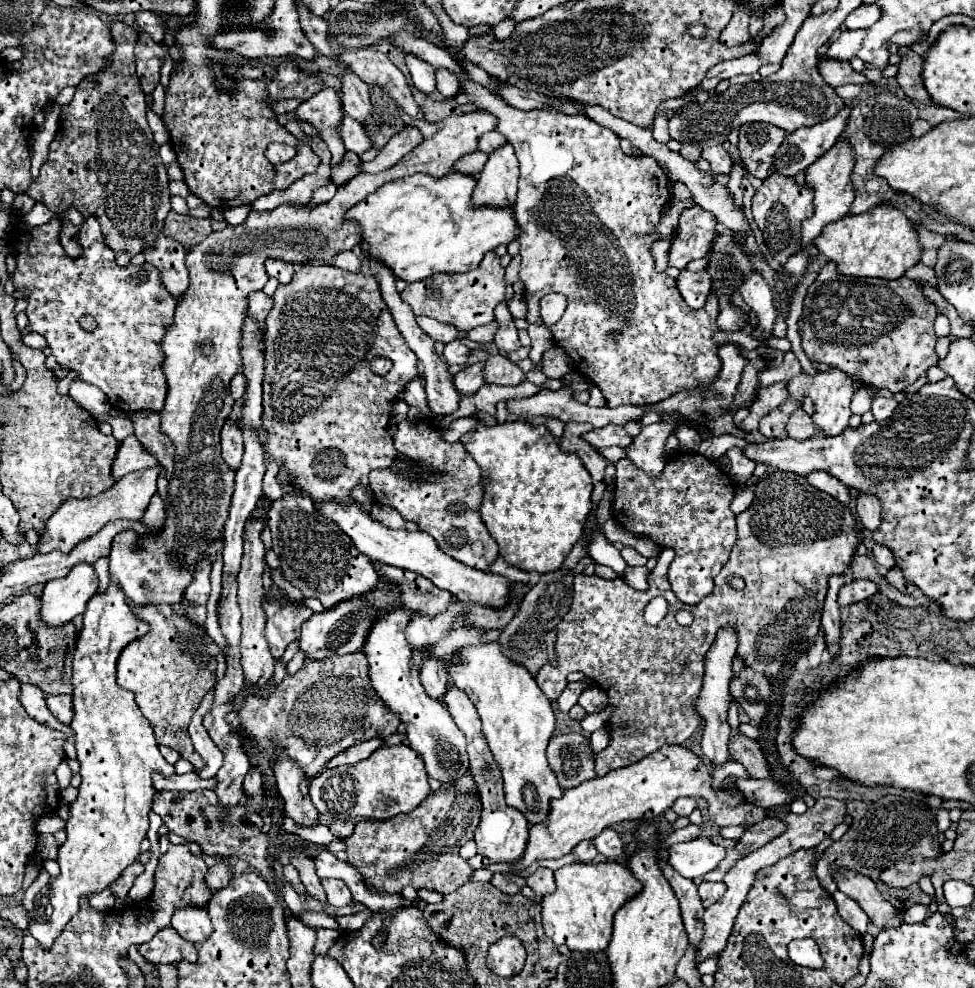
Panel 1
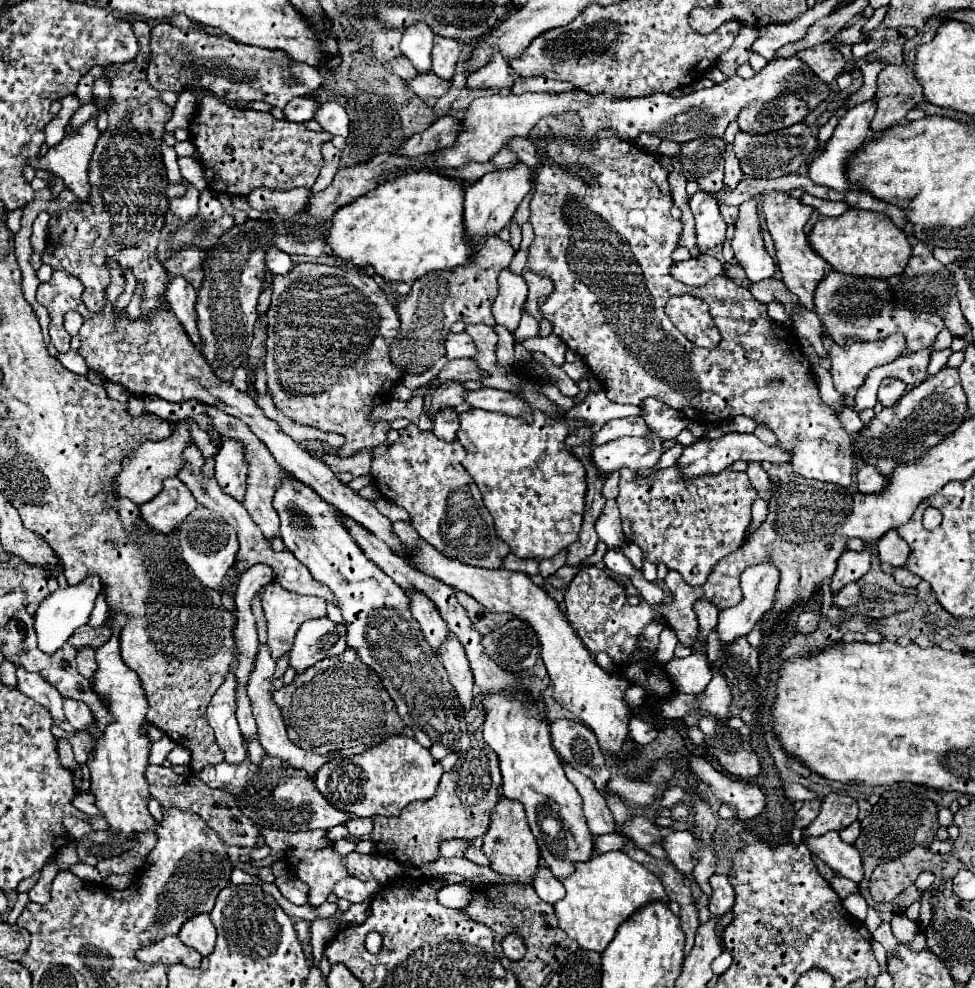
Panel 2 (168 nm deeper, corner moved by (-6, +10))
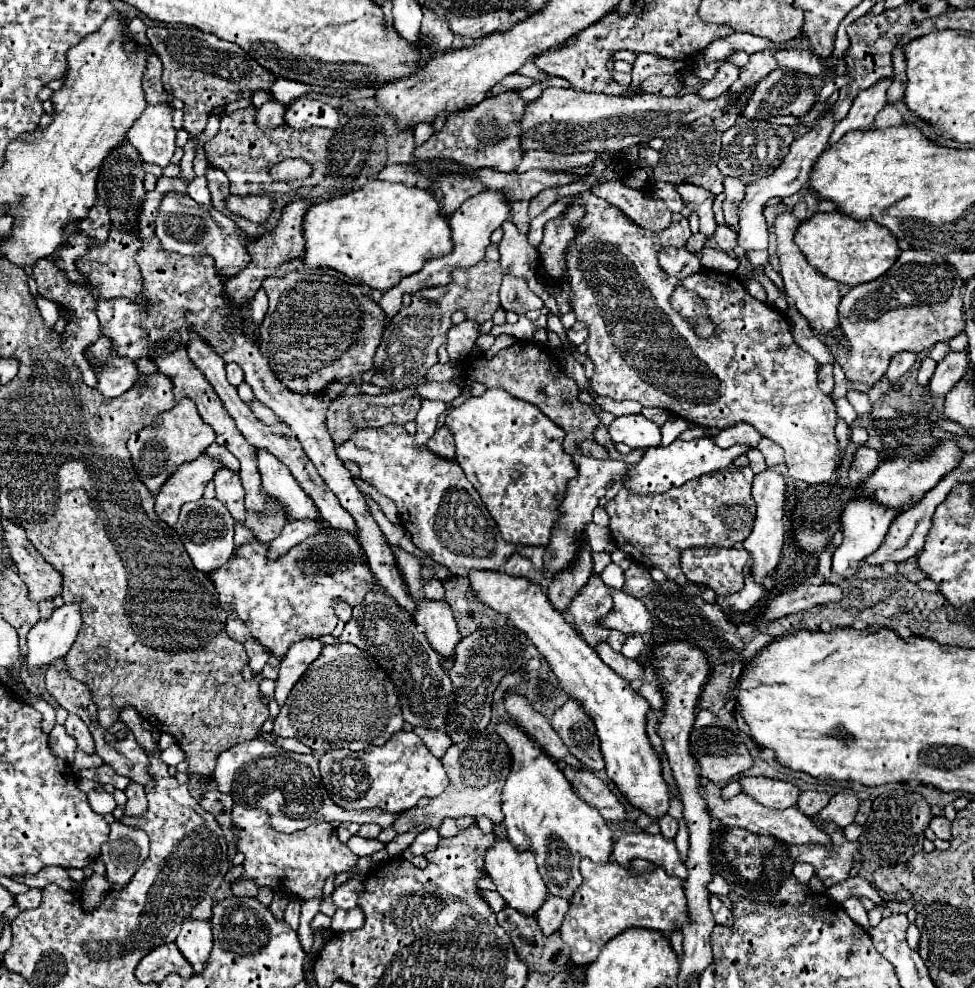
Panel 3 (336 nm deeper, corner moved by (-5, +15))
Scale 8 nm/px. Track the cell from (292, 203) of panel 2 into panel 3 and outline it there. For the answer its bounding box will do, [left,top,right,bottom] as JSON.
[227,195,275,223]

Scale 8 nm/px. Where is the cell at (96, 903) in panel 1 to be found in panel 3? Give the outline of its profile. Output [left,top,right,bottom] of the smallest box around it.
[101,823,149,889]

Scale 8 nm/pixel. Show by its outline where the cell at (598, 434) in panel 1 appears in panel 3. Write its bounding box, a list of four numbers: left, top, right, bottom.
[609,415,661,449]

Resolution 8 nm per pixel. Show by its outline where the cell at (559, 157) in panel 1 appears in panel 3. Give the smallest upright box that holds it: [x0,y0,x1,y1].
[565,191,843,485]

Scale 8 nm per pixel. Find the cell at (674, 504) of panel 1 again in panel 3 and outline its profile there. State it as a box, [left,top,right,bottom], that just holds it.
[605,467,755,583]

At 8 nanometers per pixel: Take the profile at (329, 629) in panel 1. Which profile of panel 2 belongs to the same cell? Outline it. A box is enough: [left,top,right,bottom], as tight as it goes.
[290,618,346,674]

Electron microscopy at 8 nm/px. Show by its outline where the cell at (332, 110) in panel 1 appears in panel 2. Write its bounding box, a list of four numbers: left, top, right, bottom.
[284,98,318,122]

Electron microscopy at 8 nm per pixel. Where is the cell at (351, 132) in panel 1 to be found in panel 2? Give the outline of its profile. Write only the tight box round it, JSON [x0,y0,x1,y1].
[314,102,348,136]

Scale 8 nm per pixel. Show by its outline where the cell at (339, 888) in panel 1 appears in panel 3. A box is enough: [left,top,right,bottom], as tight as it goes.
[333,875,367,909]

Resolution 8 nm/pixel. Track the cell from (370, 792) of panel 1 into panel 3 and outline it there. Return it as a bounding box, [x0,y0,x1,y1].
[319,731,449,813]

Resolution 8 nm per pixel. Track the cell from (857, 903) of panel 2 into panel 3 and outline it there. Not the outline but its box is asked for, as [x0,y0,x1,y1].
[843,897,869,929]

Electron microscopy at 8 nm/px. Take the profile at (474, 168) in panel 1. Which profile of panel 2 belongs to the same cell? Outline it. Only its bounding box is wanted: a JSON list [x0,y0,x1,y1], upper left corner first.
[492,148,518,168]

